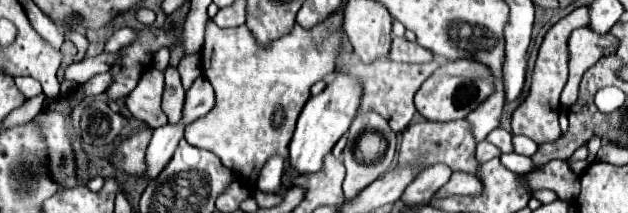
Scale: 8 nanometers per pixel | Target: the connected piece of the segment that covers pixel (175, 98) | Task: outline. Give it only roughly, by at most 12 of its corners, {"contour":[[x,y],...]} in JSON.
{"contour":[[166,67],[162,111],[170,123],[182,117],[184,87],[176,67]]}

